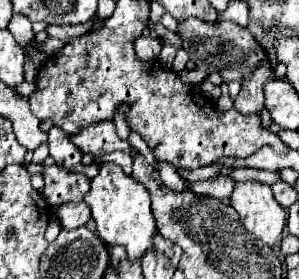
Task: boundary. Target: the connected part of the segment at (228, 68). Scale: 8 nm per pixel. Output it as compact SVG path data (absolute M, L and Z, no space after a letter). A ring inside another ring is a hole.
M186 18L178 22L176 34L182 38L182 48L188 52L190 60L196 62L200 70L208 72L220 72L224 82L242 80L246 74L250 74L250 66L262 58L262 48L258 40L248 32L248 28L242 28L232 22L202 22L200 18Z

